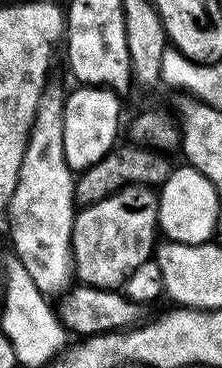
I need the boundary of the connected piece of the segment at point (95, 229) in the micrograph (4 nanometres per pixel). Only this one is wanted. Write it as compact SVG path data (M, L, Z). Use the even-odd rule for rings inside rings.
M128 184L101 202L80 207L71 231L73 256L78 261L73 268L74 275L94 288L118 289L137 266L152 259L157 248L158 227L159 193L145 184Z

